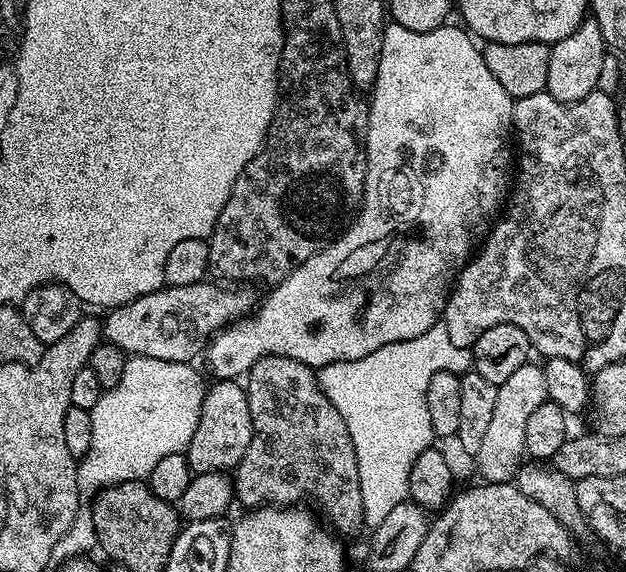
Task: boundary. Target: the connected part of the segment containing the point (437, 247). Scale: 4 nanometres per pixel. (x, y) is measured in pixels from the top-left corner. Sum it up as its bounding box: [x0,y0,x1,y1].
[205,21,515,380]

